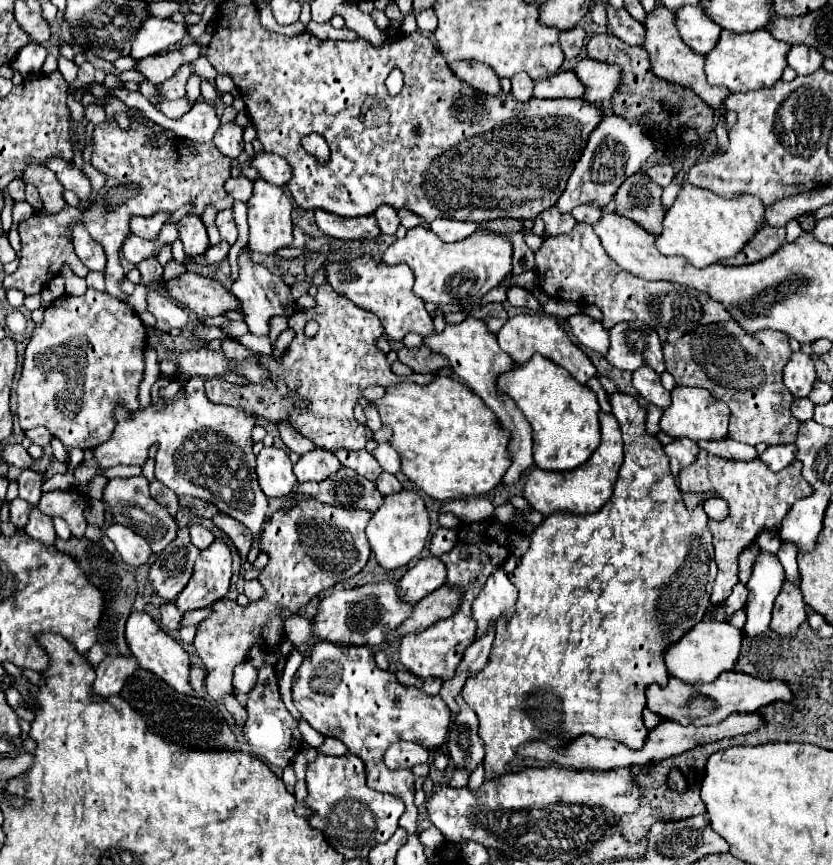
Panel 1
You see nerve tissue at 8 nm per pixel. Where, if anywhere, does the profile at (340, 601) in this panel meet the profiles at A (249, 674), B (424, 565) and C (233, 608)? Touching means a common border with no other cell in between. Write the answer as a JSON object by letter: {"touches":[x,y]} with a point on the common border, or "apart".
{"A":"apart","B":{"touches":[400,598]},"C":{"touches":[328,589]}}

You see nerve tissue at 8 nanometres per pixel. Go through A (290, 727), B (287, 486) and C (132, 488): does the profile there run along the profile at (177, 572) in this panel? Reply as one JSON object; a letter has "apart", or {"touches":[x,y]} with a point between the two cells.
{"A":"apart","B":"apart","C":{"touches":[170,542]}}

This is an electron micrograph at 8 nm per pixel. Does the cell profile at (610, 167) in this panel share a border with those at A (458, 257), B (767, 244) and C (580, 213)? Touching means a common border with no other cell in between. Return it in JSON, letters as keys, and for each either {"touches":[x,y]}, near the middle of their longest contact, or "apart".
{"A":"apart","B":"apart","C":{"touches":[588,204]}}

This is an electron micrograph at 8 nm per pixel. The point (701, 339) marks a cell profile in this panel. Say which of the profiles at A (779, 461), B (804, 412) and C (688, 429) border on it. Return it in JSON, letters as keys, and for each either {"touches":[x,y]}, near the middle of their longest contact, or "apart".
{"A":{"touches":[781,444]},"B":{"touches":[792,413]},"C":{"touches":[714,397]}}

